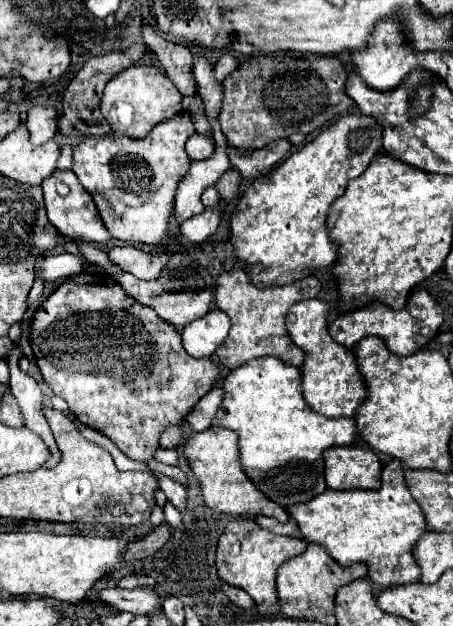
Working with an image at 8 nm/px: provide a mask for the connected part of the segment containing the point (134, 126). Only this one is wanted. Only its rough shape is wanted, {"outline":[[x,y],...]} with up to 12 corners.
{"outline":[[133,65],[107,83],[101,113],[139,139],[181,113],[165,73]]}

